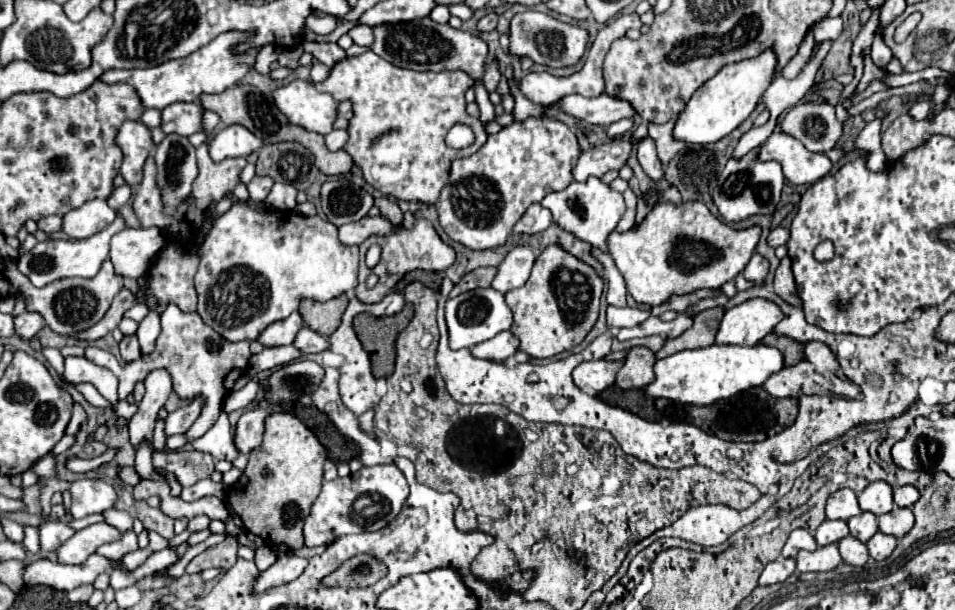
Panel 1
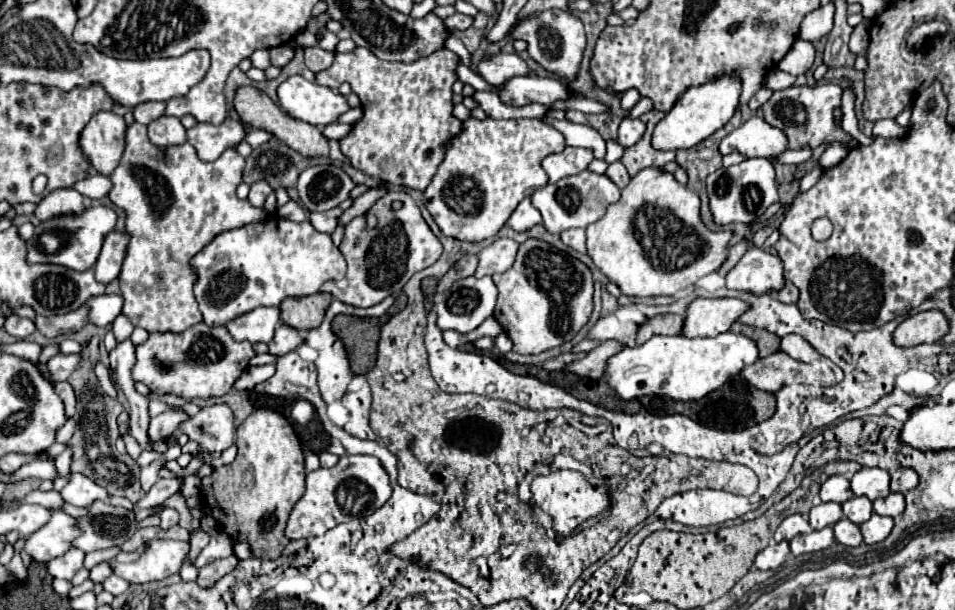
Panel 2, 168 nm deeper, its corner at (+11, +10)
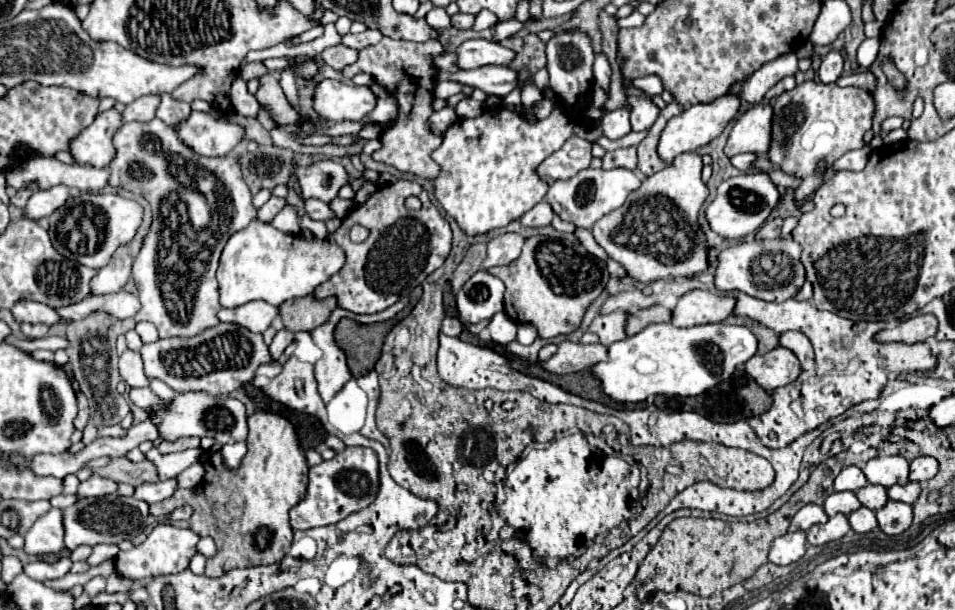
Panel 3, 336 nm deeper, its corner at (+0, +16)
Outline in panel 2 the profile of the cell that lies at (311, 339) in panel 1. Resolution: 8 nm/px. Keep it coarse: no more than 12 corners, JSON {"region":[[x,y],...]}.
{"region":[[281,324],[269,342],[269,354],[283,356],[303,340],[295,328]]}

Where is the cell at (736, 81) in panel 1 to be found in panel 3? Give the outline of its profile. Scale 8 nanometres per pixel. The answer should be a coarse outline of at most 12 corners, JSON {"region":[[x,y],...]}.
{"region":[[730,92],[694,104],[662,130],[668,164],[720,136],[740,110]]}

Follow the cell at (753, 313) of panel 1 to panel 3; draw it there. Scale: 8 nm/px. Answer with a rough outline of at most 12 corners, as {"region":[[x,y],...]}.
{"region":[[692,290],[678,300],[678,328],[720,324],[734,312],[732,296]]}

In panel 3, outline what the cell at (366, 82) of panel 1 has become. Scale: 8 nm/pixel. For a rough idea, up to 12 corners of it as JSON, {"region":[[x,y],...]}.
{"region":[[382,38],[342,70],[398,104],[372,158],[426,180],[442,134],[434,114],[438,40]]}

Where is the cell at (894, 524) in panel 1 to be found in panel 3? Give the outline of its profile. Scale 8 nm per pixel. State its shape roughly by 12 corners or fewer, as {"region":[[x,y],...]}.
{"region":[[920,484],[892,486],[888,498],[904,504],[914,504],[920,496]]}

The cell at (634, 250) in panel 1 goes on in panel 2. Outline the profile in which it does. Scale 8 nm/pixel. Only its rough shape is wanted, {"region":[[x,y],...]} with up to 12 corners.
{"region":[[645,168],[587,226],[627,296],[673,296],[719,270],[731,232]]}

